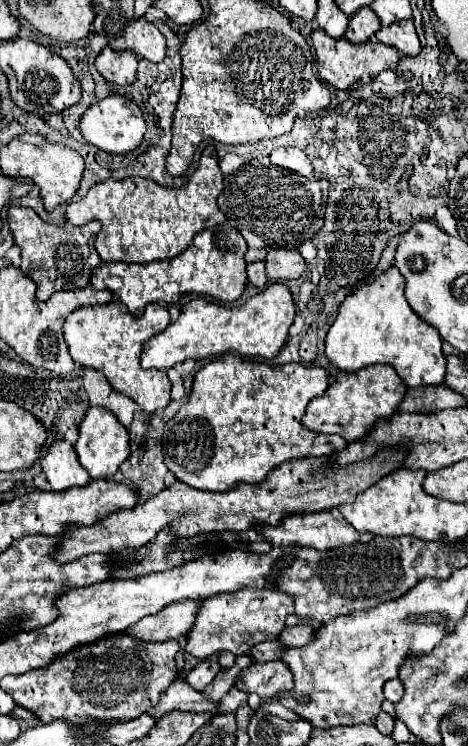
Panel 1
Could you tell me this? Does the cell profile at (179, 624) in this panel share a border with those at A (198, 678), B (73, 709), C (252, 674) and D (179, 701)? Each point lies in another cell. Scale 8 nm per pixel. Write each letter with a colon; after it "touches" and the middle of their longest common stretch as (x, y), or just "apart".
A: apart
B: touches (145, 641)
C: apart
D: apart

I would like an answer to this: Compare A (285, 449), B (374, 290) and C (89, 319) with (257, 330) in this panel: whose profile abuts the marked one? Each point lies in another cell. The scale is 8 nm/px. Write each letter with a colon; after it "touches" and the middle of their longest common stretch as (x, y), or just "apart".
A: touches (234, 354)
B: apart
C: touches (142, 346)

